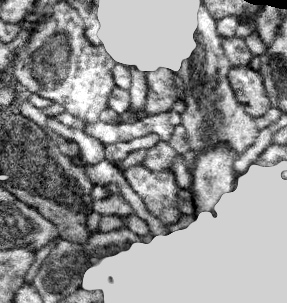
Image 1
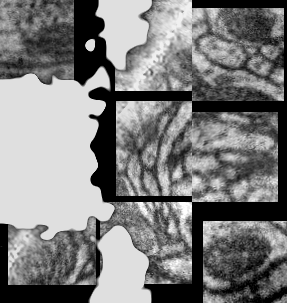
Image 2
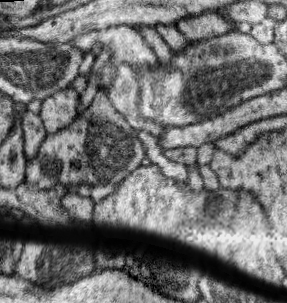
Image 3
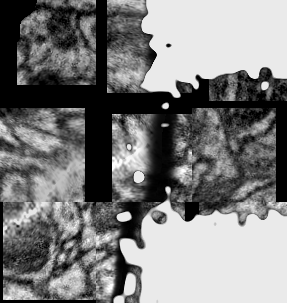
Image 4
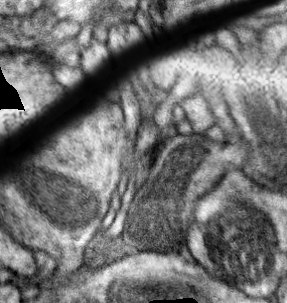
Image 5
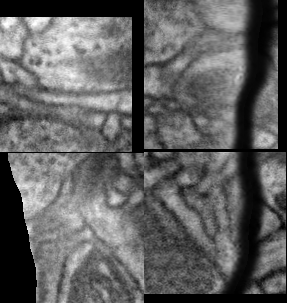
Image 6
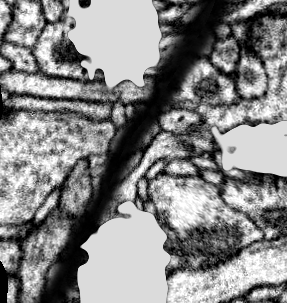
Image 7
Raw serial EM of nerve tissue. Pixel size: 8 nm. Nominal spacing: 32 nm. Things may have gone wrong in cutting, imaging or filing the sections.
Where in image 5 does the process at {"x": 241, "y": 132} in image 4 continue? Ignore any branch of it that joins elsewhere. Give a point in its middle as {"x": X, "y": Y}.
{"x": 237, "y": 247}

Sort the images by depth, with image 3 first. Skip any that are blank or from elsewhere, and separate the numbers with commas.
3, 7, 4, 6, 2, 1, 5

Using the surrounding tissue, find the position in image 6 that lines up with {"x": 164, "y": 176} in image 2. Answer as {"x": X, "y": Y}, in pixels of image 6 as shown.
{"x": 216, "y": 191}

